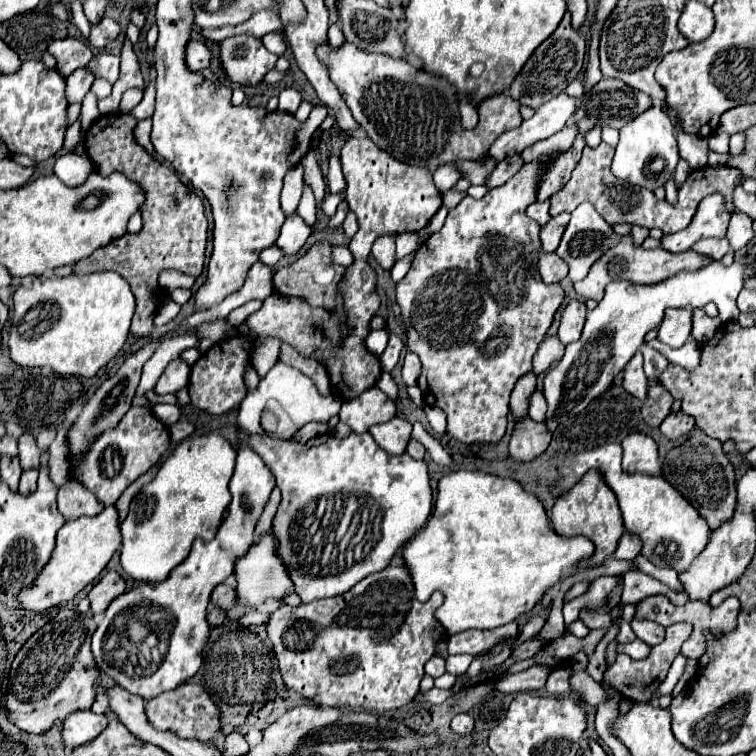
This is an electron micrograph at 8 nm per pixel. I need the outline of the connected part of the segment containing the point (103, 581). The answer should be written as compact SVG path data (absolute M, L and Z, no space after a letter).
M107 571L87 595L87 599L91 601L91 611L95 615L103 613L115 597L125 593L125 589L127 589L125 579L117 571Z

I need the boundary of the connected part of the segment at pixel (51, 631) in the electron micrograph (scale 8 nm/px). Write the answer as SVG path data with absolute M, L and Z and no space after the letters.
M61 609L49 623L27 639L11 663L5 709L9 721L21 731L47 733L55 721L63 721L73 711L87 711L95 701L99 667L91 653L91 635L97 625L93 613Z

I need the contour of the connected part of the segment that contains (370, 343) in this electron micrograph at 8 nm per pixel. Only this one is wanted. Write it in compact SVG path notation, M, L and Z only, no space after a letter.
M371 331L367 337L365 337L365 347L367 349L371 349L371 353L375 353L377 357L383 353L383 349L387 347L387 339L389 339L389 335L387 335L387 331Z

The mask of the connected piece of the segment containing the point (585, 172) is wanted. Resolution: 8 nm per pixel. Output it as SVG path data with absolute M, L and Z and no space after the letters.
M601 143L597 149L585 147L583 157L577 163L569 183L551 199L549 213L553 217L563 213L563 211L571 213L579 203L589 201L589 203L593 203L597 213L607 223L629 223L629 225L641 225L641 227L647 227L647 229L657 227L664 235L677 233L677 231L685 229L691 223L701 199L705 199L711 193L721 193L723 199L725 199L725 207L729 209L729 213L733 213L733 189L739 183L743 183L743 173L739 169L725 165L725 167L717 167L717 169L715 167L701 167L701 169L691 171L687 181L679 187L677 203L675 205L669 203L669 207L667 207L667 201L665 199L663 201L655 199L653 191L635 189L629 183L615 179L611 169L609 169L609 159L613 159L613 153L615 153L615 149L609 147L607 143Z

